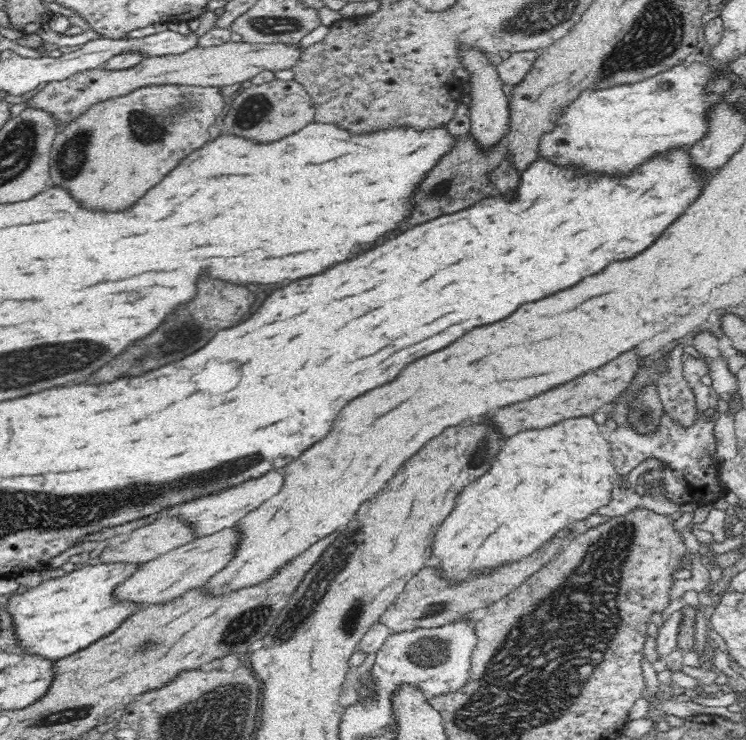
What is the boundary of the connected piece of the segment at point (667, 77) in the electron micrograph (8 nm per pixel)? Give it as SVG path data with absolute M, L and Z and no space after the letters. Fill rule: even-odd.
M682 63L638 84L582 92L580 98L570 104L564 118L558 122L558 128L544 136L542 156L560 164L574 162L588 170L618 174L636 168L636 164L656 152L680 144L694 144L706 128L702 120L708 102L702 96L702 84L710 78L712 68L708 66L710 64Z

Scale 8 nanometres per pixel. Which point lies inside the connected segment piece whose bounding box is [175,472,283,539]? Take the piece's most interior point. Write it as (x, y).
(216, 512)

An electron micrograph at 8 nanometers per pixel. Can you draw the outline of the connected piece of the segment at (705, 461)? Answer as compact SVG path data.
M664 409L653 431L642 433L628 420L618 425L608 434L608 442L619 484L626 484L628 473L636 466L654 458L658 460L660 466L643 473L642 486L645 492L659 488L659 492L664 494L664 499L674 502L676 507L689 504L689 502L697 506L700 504L702 507L710 506L724 497L728 490L722 481L722 471L720 471L724 460L721 460L716 453L716 444L718 444L718 437L714 431L716 430L716 415L716 413L711 415L708 410L698 410L693 423L686 427L668 415L668 411Z

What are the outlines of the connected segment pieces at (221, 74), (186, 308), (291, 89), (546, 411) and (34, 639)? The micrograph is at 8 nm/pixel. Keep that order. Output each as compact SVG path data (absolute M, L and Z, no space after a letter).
M226 42L220 46L209 48L192 48L183 53L173 55L144 57L136 66L126 70L104 70L101 67L84 70L62 81L53 81L43 89L27 98L27 108L41 110L55 120L56 126L68 126L76 118L88 112L90 106L126 96L138 88L146 86L202 86L221 88L249 81L262 70L277 70L290 68L302 52L298 46L290 47L284 44L247 44L246 42Z
M200 272L198 276L198 292L192 300L178 304L176 310L172 310L166 320L160 322L160 326L150 332L150 336L144 336L140 340L134 340L134 344L126 346L114 360L110 360L106 366L98 368L88 382L92 384L106 384L114 382L118 378L126 376L142 376L144 372L150 372L154 368L166 366L170 362L182 360L188 354L194 354L202 346L208 344L208 340L224 328L236 326L242 322L244 314L250 312L254 304L254 292L250 292L246 286L234 286L232 282L224 282L218 278L212 278L210 272Z
M274 80L268 84L256 85L244 89L228 106L222 122L226 128L226 134L252 140L256 144L270 144L276 140L282 140L313 120L314 107L305 88L294 80L283 82Z
M633 348L628 352L624 352L622 356L618 356L616 360L610 360L602 368L590 370L590 372L570 380L568 384L560 384L560 386L550 388L548 392L542 392L542 394L538 394L530 400L524 400L524 402L502 408L500 412L496 412L492 416L492 420L502 428L504 436L512 436L520 430L546 428L564 419L592 416L595 412L613 405L619 395L628 389L641 368L640 361L638 349Z
M98 564L79 566L63 575L44 578L36 587L10 593L6 598L6 612L12 619L16 646L22 652L58 660L81 651L98 638L116 630L122 620L138 612L133 602L116 602L111 598L114 587L122 582L138 565Z

